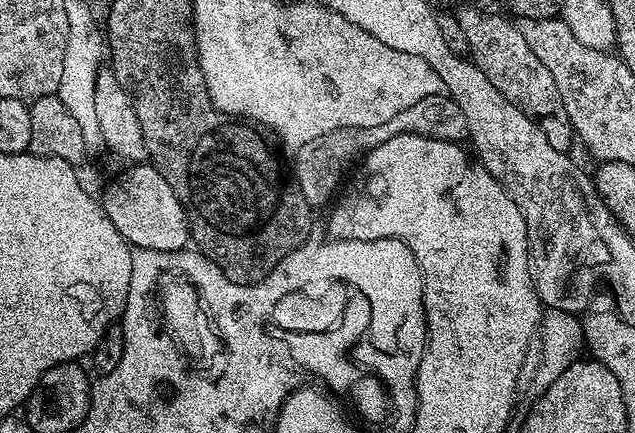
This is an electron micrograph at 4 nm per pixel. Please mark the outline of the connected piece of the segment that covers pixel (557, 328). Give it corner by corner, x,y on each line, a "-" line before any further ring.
551,309
543,312
540,325
536,328
536,336
530,341
526,361
522,361
522,373
518,377
516,386
516,407
527,409
536,403
581,358
585,350
584,324
570,311
553,311

